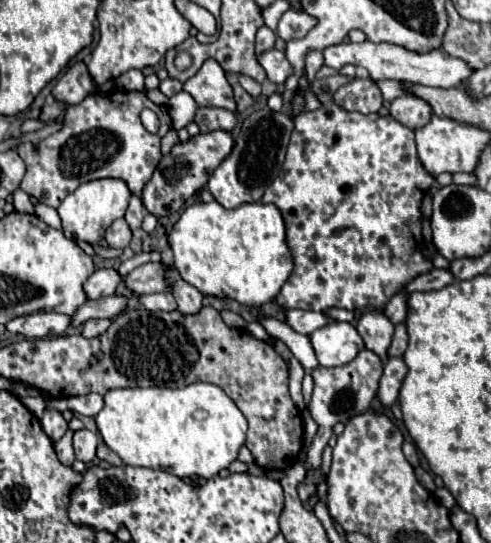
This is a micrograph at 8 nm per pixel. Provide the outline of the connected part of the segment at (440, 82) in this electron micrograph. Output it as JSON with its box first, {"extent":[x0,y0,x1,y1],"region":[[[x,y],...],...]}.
{"extent":[323,41,475,87],"region":[[[371,41],[331,45],[323,51],[323,55],[325,55],[325,65],[333,67],[333,69],[341,69],[343,65],[351,63],[357,67],[359,65],[365,67],[369,71],[371,79],[375,79],[375,81],[397,79],[397,81],[411,81],[411,83],[429,85],[429,87],[461,87],[461,85],[467,85],[471,73],[475,71],[473,67],[467,65],[467,61],[463,61],[459,57],[451,57],[443,49],[435,49],[431,53],[421,55],[421,53],[413,53],[413,51],[407,51],[407,49],[397,47],[397,45],[371,43]]]}

